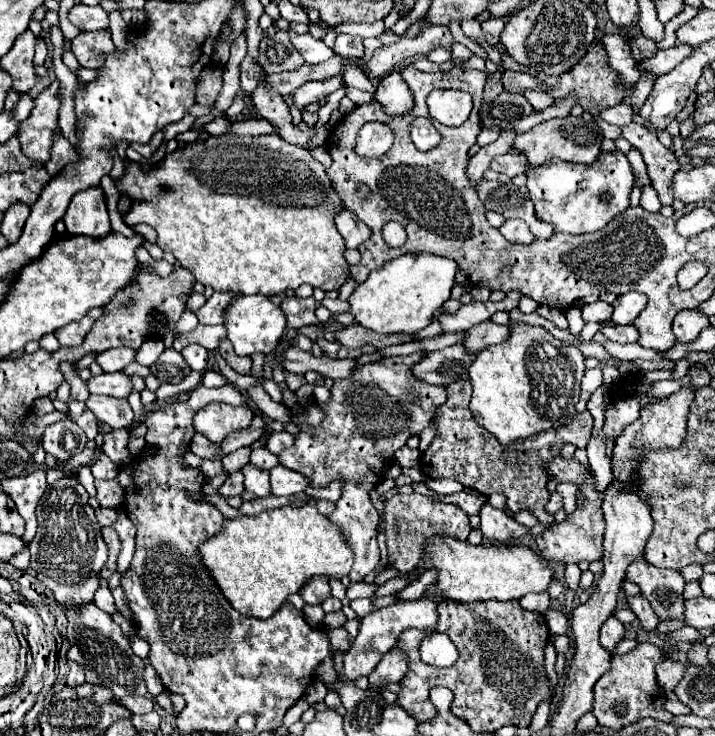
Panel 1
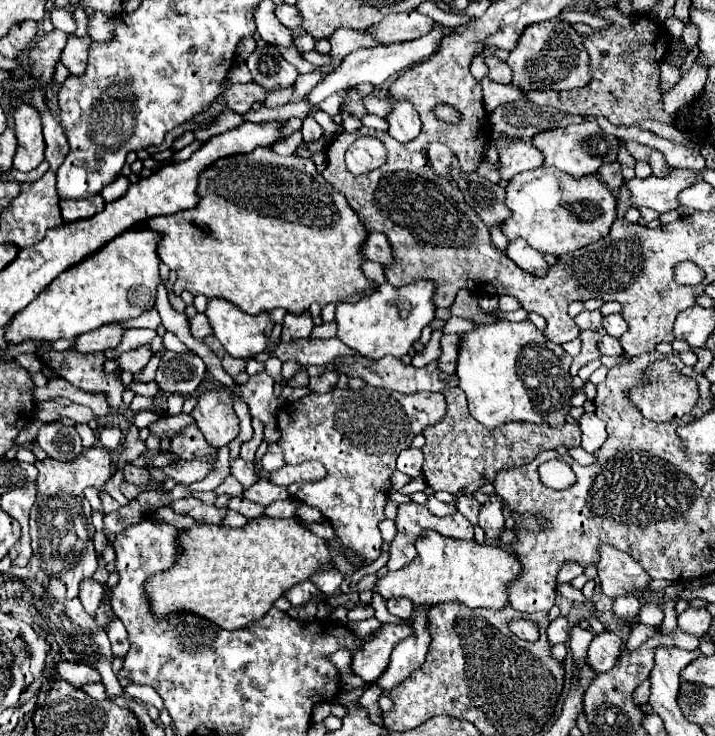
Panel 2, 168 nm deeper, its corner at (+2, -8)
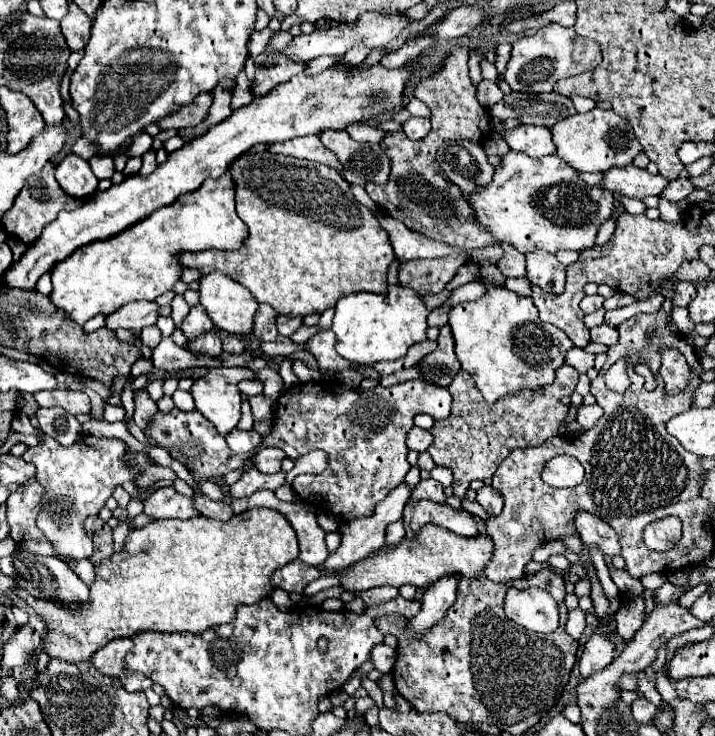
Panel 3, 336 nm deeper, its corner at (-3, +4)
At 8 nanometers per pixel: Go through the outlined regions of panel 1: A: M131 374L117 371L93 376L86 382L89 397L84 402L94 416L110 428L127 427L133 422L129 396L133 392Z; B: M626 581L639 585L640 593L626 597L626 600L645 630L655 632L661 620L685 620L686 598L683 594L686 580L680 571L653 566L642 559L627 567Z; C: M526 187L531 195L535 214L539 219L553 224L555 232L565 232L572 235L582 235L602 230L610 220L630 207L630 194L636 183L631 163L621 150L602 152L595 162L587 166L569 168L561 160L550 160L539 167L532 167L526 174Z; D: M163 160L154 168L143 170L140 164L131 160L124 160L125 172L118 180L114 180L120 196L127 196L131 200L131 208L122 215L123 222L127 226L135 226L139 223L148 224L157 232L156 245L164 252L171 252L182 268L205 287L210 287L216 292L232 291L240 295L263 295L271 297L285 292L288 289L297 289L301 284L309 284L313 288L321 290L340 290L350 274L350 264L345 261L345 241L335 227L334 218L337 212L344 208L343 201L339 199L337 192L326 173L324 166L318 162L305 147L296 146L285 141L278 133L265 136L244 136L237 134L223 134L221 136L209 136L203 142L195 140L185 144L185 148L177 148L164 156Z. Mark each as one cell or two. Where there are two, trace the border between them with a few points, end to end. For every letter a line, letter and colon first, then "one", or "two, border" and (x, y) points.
A: two, border (90, 395), (102, 394), (112, 397), (125, 397), (127, 399)
B: two, border (641, 592), (650, 606), (660, 620)
C: one
D: one

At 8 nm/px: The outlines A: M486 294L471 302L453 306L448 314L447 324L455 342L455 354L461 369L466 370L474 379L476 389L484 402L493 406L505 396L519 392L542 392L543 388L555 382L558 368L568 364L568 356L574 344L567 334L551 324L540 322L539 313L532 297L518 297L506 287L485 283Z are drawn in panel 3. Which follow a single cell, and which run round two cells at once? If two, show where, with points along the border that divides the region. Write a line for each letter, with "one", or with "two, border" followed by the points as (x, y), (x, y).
A: one

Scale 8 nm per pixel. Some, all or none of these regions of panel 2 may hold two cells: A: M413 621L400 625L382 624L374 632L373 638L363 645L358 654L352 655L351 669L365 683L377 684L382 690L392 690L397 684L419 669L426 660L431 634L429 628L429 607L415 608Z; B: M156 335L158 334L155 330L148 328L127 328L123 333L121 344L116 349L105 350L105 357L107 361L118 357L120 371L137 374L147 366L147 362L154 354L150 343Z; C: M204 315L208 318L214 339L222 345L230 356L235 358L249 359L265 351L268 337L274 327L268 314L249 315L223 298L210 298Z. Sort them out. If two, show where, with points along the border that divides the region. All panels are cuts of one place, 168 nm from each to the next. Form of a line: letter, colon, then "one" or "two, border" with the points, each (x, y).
A: two, border (411, 621), (412, 631), (390, 652), (388, 665), (376, 683)
B: two, border (149, 344), (143, 343), (123, 351), (117, 356)
C: one

